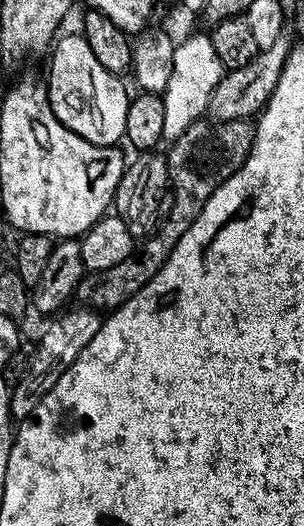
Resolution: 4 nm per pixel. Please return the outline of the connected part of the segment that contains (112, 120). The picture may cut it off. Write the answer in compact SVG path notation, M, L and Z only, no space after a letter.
M76 32L69 37L62 37L51 50L52 62L48 65L48 77L46 76L52 114L82 139L95 145L115 146L116 140L121 140L126 131L130 93L124 90L124 85L120 82L123 80L117 74L106 71L106 67L94 59L94 51L90 51L90 43L86 43L83 35Z

